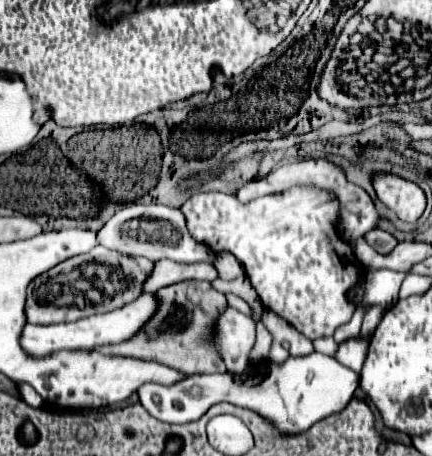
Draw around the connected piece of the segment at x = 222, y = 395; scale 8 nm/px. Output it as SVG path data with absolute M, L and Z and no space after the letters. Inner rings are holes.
M312 352L308 356L290 356L286 362L276 364L274 360L264 360L264 374L232 374L232 372L216 372L216 374L192 374L186 380L172 386L144 384L138 390L140 404L158 420L170 424L184 424L198 420L212 404L230 402L234 406L250 408L260 416L272 420L280 432L298 434L308 430L314 422L342 412L354 390L358 388L358 374L340 366L334 358Z

